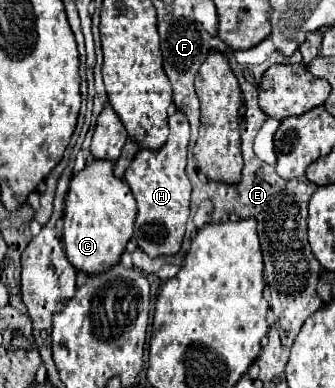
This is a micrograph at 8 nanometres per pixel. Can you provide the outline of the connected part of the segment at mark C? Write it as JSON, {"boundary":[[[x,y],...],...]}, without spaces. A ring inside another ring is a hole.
{"boundary":[[[95,160],[83,172],[75,174],[65,202],[65,232],[63,244],[71,266],[85,274],[103,274],[113,264],[119,264],[127,242],[133,238],[137,204],[127,182],[115,178],[113,164]]]}

